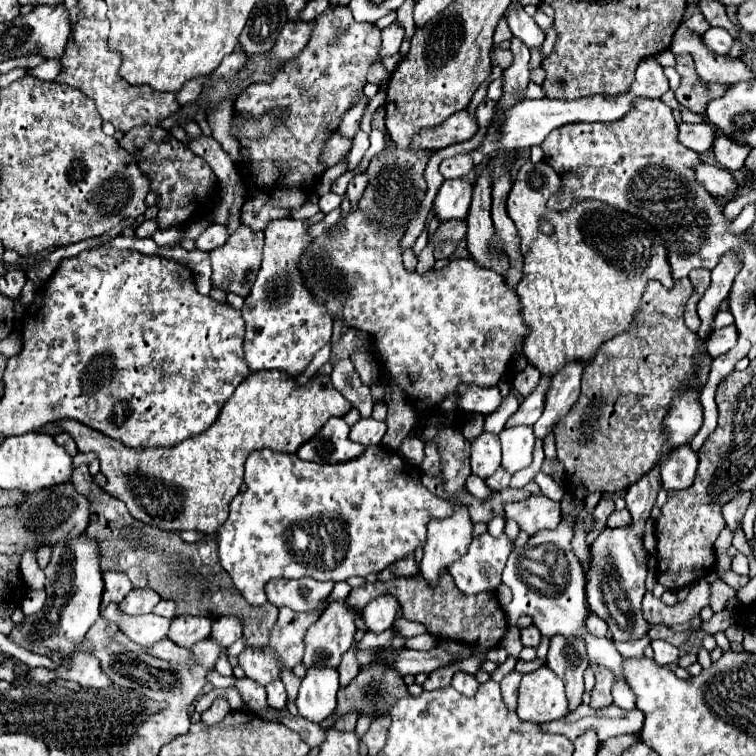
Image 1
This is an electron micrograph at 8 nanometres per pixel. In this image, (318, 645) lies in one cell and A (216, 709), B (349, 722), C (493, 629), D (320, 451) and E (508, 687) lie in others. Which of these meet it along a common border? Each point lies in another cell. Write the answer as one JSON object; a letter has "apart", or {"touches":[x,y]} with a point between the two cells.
{"A":"apart","B":"apart","C":{"touches":[349,606]},"D":"apart","E":"apart"}

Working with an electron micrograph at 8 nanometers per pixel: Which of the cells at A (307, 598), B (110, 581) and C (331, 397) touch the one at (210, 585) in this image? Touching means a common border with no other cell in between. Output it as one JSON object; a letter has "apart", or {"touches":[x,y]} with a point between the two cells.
{"A":{"touches":[273,604]},"B":{"touches":[123,573]},"C":{"touches":[134,517]}}

